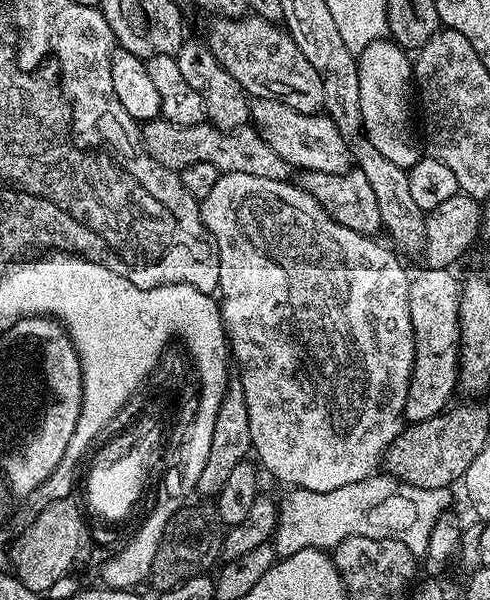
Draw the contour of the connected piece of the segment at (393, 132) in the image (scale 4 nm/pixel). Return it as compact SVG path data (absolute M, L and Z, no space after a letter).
M387 37L367 45L357 56L360 73L360 113L362 129L368 141L376 145L392 165L409 168L424 157L424 147L414 136L414 111L410 102L416 99L414 65L405 47Z

